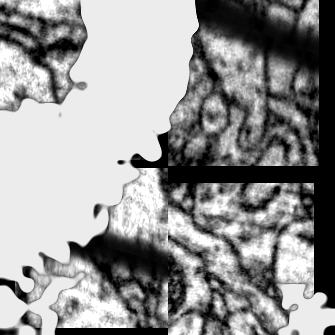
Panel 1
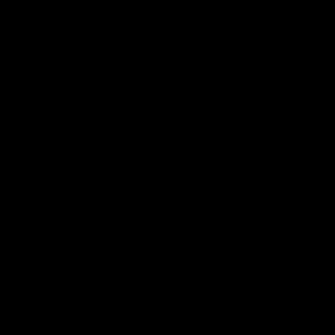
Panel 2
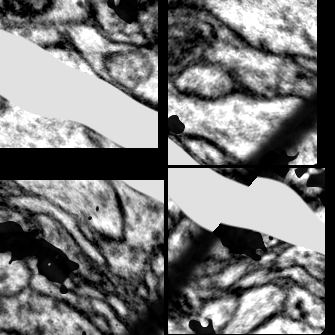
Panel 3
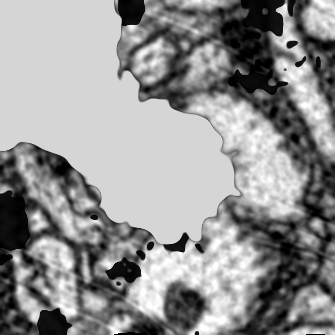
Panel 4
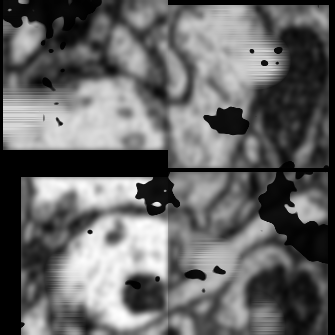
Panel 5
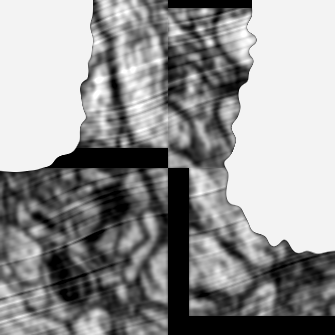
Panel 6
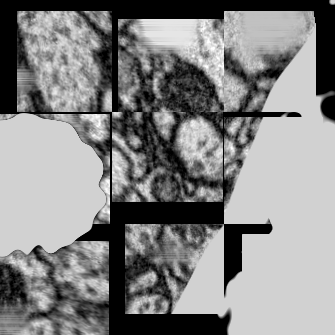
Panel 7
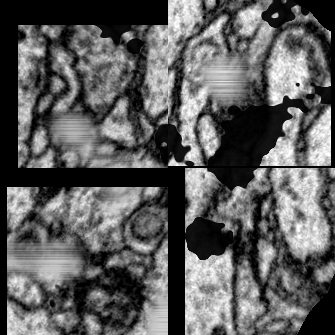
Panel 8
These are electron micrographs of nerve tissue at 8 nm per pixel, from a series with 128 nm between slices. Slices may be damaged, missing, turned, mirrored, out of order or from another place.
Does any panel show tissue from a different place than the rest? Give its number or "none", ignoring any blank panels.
none

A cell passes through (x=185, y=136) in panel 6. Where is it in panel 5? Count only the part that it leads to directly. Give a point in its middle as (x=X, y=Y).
(x=125, y=54)

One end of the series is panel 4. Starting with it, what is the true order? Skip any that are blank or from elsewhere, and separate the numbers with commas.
4, 5, 1, 7, 8, 3, 6

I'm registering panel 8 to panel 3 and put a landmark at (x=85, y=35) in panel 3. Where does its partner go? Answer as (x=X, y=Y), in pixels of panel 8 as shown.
(x=229, y=12)

